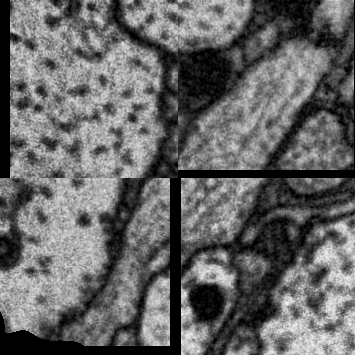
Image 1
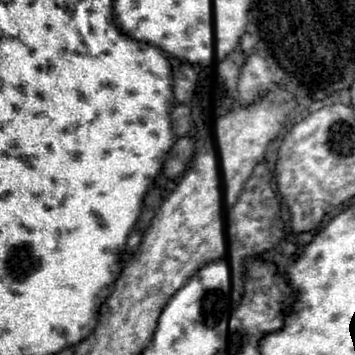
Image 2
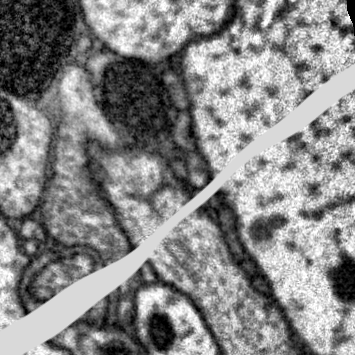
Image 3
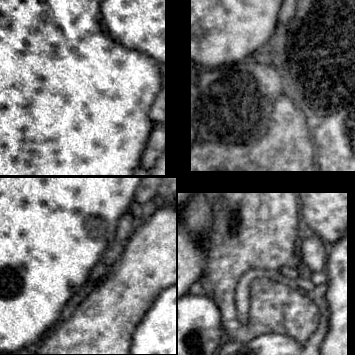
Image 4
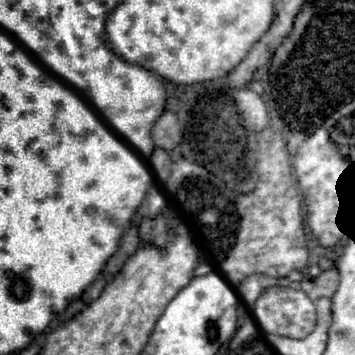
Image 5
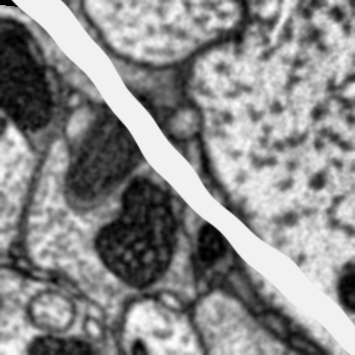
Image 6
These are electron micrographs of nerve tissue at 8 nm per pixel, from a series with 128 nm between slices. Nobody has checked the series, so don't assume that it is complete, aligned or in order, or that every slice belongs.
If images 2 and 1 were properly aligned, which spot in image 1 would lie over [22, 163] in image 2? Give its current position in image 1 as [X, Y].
[26, 164]

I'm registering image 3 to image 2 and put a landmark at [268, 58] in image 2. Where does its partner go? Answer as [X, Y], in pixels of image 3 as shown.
[64, 42]

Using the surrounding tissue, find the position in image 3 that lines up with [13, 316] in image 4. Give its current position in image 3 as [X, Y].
[345, 325]

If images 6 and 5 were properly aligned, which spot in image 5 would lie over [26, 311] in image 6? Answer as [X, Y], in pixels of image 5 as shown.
[311, 318]

